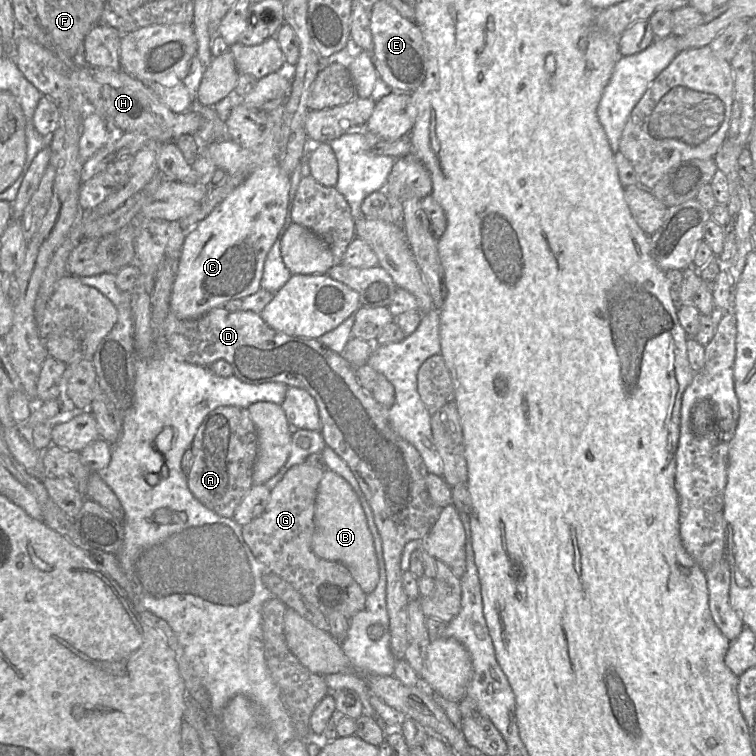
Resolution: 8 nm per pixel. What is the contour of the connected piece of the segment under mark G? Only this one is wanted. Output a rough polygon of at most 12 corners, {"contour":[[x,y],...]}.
{"contour":[[290,467],[242,526],[258,561],[325,616],[367,594],[311,549],[323,470]]}

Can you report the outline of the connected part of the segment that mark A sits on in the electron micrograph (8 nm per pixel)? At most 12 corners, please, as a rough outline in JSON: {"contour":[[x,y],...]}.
{"contour":[[247,408],[208,413],[192,442],[194,497],[232,518],[258,435]]}

